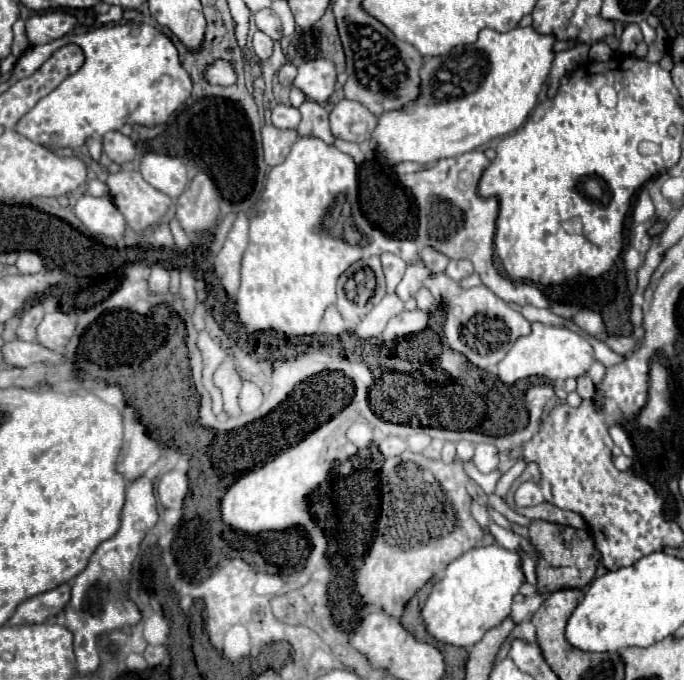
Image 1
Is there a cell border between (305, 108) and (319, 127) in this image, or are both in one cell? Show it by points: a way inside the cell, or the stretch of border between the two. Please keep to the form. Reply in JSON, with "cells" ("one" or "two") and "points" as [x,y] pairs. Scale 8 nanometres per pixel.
{"cells":"one","points":[[312,118]]}

